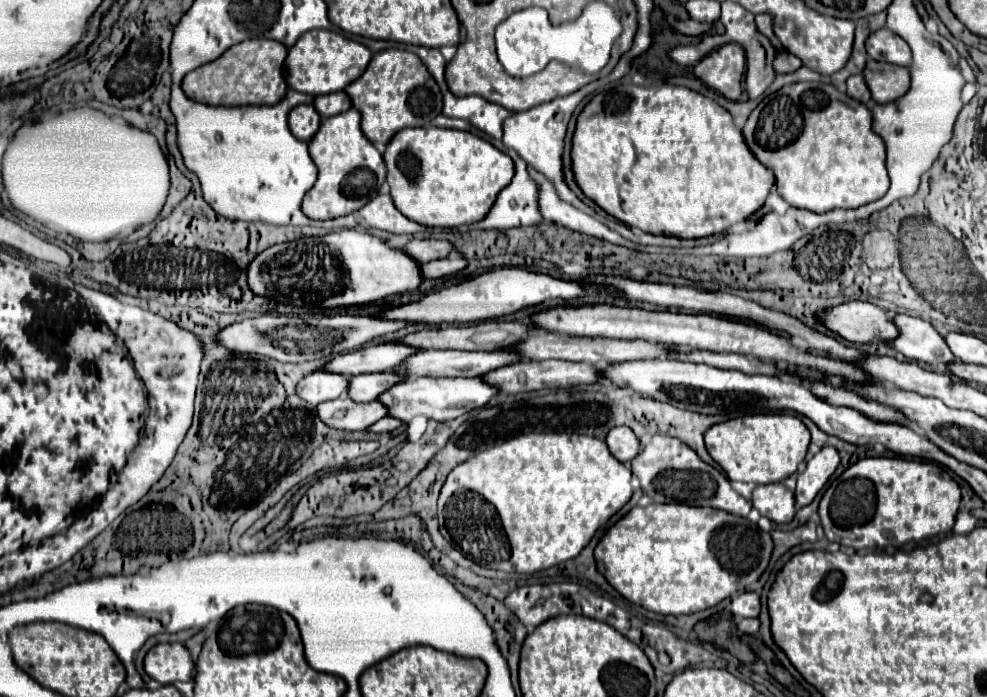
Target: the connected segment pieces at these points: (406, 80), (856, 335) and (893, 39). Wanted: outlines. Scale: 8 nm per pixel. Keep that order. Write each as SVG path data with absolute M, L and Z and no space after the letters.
M390 48L374 54L368 72L364 72L356 84L348 84L344 92L350 96L352 106L362 114L360 126L364 136L381 154L398 130L428 126L442 112L442 94L436 80L416 54L404 50Z
M854 300L848 304L836 306L820 316L824 318L824 324L832 332L856 344L870 344L874 338L878 342L888 342L898 336L898 330L892 324L892 318L870 302Z
M880 28L868 36L866 52L872 60L890 62L896 66L908 66L912 60L908 44L888 28Z

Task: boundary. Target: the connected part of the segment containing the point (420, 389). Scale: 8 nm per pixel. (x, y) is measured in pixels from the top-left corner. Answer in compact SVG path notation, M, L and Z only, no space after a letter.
M424 376L424 378L412 378L412 380L408 378L408 380L402 380L400 384L394 384L392 388L388 388L388 392L382 392L378 396L378 400L388 408L388 416L398 418L402 424L410 422L410 418L416 414L422 414L422 416L438 420L438 422L448 422L448 420L462 416L464 412L484 406L494 394L498 394L498 390L488 386L486 382L482 382L482 378L430 378L430 376Z

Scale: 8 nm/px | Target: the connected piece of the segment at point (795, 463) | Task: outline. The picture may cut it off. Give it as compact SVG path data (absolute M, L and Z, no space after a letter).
M780 412L740 416L714 424L706 430L704 438L710 456L724 468L730 480L754 484L772 484L786 480L798 470L810 444L808 428L804 422L795 414Z

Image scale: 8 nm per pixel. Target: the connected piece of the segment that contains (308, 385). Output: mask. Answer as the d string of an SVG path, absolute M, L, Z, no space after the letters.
M312 372L298 382L296 394L308 404L316 406L320 402L338 398L340 394L346 392L346 388L348 388L348 376L330 372Z

